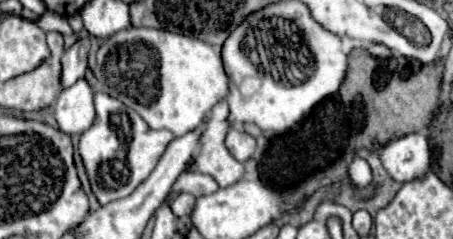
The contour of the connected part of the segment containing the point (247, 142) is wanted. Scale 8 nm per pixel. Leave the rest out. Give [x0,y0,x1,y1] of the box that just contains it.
[224,128,256,162]

